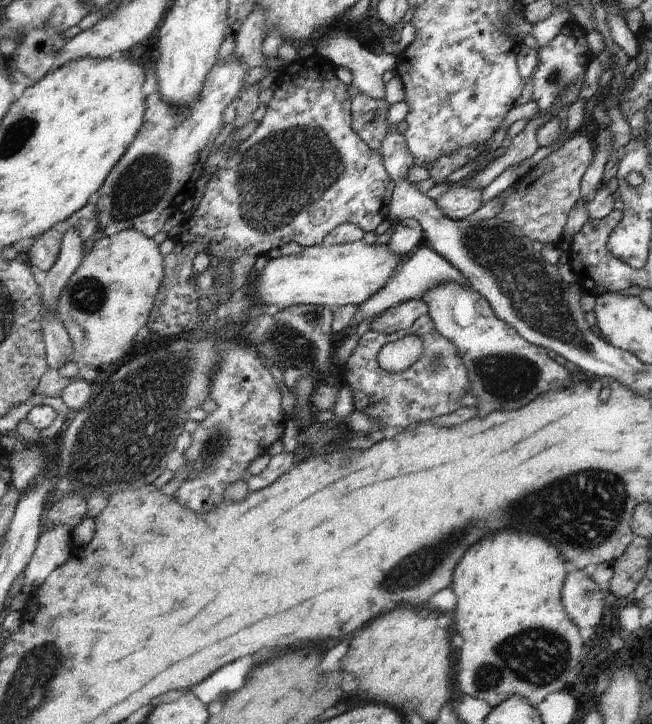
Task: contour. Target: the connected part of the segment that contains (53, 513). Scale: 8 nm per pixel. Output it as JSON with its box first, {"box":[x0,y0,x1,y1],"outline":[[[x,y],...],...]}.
{"box":[43,493,89,531],"outline":[[[73,493],[46,510],[43,531],[61,525],[69,525],[71,528],[75,528],[87,518],[87,512],[89,512],[89,508],[87,508],[85,499],[82,499],[77,493]]]}

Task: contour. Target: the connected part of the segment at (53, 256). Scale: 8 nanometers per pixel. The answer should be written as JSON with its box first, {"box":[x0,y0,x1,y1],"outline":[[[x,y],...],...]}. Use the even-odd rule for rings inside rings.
{"box":[28,229,64,272],"outline":[[[51,229],[37,238],[28,252],[29,264],[36,266],[42,272],[47,272],[53,268],[57,262],[64,232],[59,229]]]}

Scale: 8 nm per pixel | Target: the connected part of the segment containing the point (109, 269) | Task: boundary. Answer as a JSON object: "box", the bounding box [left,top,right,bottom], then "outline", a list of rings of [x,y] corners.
{"box":[58,229,164,369],"outline":[[[127,229],[95,241],[58,300],[59,318],[63,320],[74,346],[73,362],[97,369],[117,364],[123,360],[123,356],[132,355],[135,342],[140,340],[147,327],[156,306],[156,296],[164,282],[164,258],[157,242],[137,229]]]}

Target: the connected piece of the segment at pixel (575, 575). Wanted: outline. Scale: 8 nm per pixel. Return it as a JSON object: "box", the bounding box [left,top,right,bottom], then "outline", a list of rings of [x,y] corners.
{"box":[561,569,601,628],"outline":[[[571,569],[561,591],[561,604],[569,620],[577,628],[595,626],[601,618],[601,594],[599,586],[583,573],[582,569]]]}

